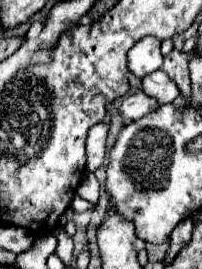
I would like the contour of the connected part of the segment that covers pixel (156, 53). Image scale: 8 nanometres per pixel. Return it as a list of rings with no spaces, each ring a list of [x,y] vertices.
[[[143,37],[129,49],[127,59],[129,59],[129,71],[135,73],[137,77],[157,71],[163,61],[161,41],[157,37]]]

